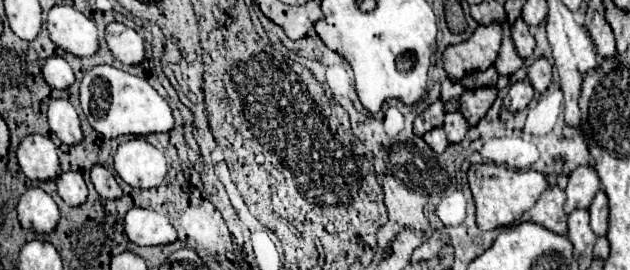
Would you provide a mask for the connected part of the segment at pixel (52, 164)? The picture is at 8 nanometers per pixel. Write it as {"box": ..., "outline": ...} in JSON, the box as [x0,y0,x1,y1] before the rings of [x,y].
{"box":[18,134,60,180],"outline":[[[32,134],[18,148],[18,162],[30,180],[54,180],[60,174],[56,146],[50,138]]]}

